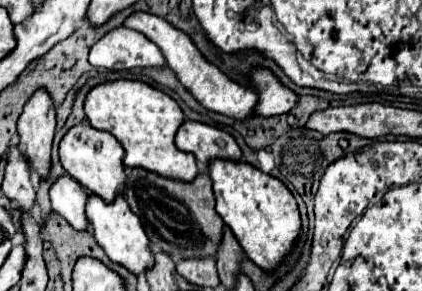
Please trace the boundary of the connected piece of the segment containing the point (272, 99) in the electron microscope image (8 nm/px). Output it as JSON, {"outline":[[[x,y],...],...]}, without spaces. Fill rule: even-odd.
{"outline":[[[255,69],[253,83],[259,95],[259,113],[257,115],[273,117],[273,115],[289,113],[299,101],[299,97],[291,89],[281,85],[269,69]]]}

